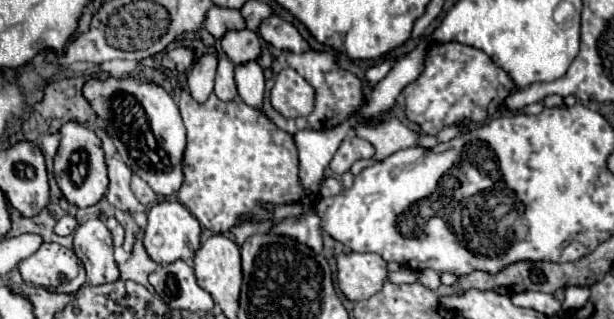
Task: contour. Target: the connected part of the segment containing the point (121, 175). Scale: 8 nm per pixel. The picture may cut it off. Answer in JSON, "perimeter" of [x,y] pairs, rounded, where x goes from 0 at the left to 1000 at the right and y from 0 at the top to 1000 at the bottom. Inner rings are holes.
{"perimeter":[[[174,489],[174,527],[178,527],[178,596],[174,596],[174,627],[191,646],[194,658],[204,665],[236,665],[236,646],[223,633],[223,621],[217,614],[213,589],[210,589],[210,564],[213,564],[213,533],[207,527],[207,514],[191,495],[191,489]]]}

